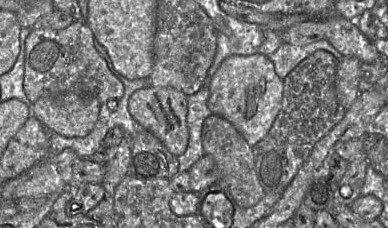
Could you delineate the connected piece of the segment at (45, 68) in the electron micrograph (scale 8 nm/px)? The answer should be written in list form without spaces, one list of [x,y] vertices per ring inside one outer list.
[[[74,20],[68,27],[60,30],[33,29],[25,40],[25,64],[23,88],[30,102],[35,103],[44,96],[65,93],[95,97],[101,104],[111,99],[119,100],[124,94],[122,82],[109,70],[105,59],[94,47],[94,35],[85,20]]]

